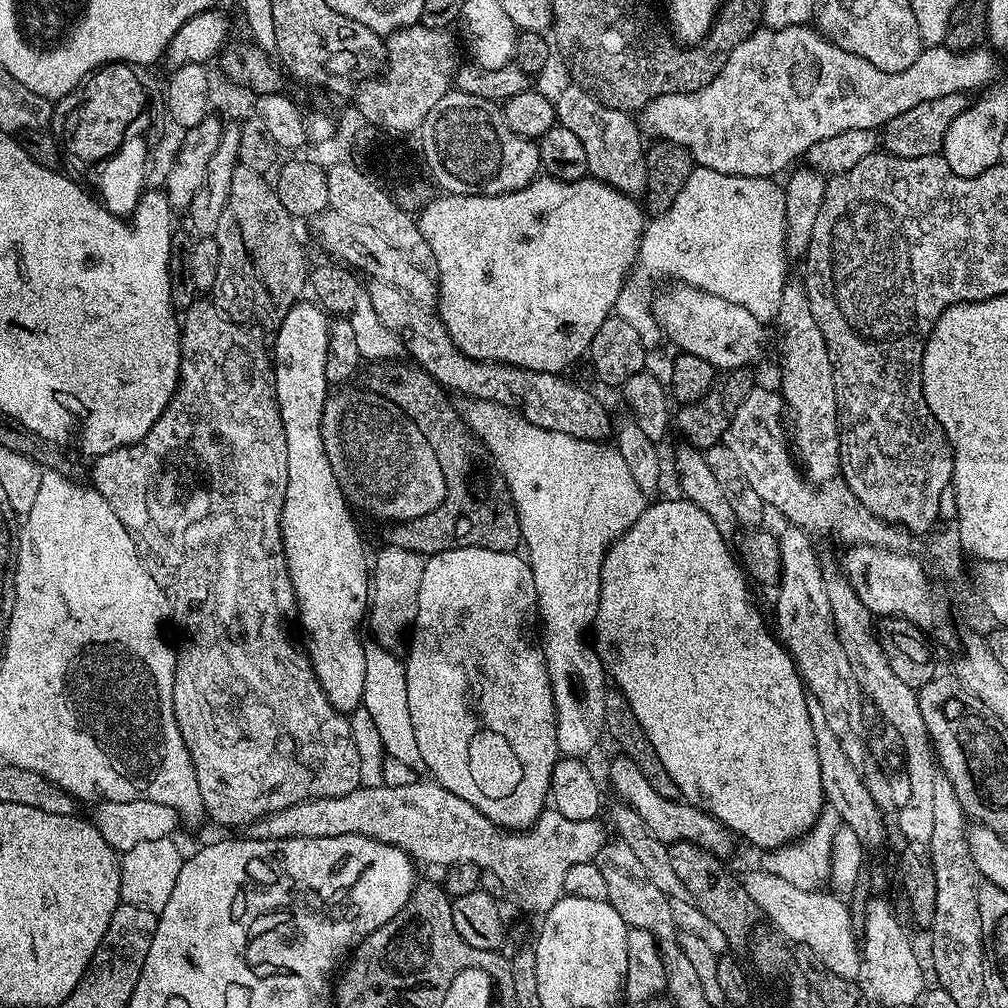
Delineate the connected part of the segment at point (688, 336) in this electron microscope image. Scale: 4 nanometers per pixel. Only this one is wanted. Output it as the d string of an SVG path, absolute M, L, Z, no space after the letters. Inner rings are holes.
M676 286L672 296L666 296L660 301L655 301L654 311L657 323L660 325L663 335L668 336L677 344L680 352L698 354L698 358L706 358L717 370L744 370L752 364L764 352L764 328L765 321L754 318L750 310L738 306L734 302L726 302L726 298L718 298L709 292L702 292L698 288Z

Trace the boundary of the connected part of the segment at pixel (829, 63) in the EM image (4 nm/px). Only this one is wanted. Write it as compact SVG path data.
M799 24L789 28L757 30L746 42L734 46L724 69L706 87L686 94L666 94L651 100L642 109L642 128L652 138L682 146L699 167L718 170L718 174L735 176L775 177L783 168L791 169L796 159L803 157L810 146L822 138L834 138L846 130L883 129L890 118L906 114L918 102L942 98L942 94L971 93L971 88L984 90L1000 72L997 53L981 46L970 52L951 52L943 46L928 46L920 57L901 72L878 70L866 58L858 58L845 48L832 43L815 27Z

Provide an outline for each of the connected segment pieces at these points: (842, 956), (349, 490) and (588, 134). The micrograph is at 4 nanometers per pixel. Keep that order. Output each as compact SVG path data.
M755 870L742 876L746 894L756 903L757 909L764 912L772 920L780 920L778 931L785 941L793 945L805 944L826 962L834 974L842 978L856 980L862 972L862 948L858 943L858 928L852 925L852 916L848 913L848 904L839 900L828 890L801 890L786 882L786 878L778 878L778 874L770 874L763 870Z
M344 386L333 391L322 410L322 438L326 446L326 458L330 458L330 470L334 470L334 478L338 478L344 499L357 513L365 512L383 522L413 520L430 514L430 510L444 501L446 494L446 478L442 474L442 466L438 466L438 458L430 442L426 442L422 430L418 430L418 426L414 426L410 417L394 402L376 392L359 392L352 387Z
M568 82L560 93L555 93L554 103L559 127L572 131L586 150L588 176L622 194L639 197L639 192L641 195L648 187L648 157L646 144L640 141L641 125L637 121L635 124L629 113L606 106L575 82Z

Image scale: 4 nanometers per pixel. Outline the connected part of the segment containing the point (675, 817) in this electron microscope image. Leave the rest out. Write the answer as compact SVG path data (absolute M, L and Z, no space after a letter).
M623 754L617 757L610 766L610 782L619 795L617 797L623 803L630 805L632 809L637 810L642 820L646 822L647 828L659 841L666 845L680 840L690 841L691 844L702 846L707 852L712 852L718 857L728 857L735 839L733 833L724 827L724 824L702 811L699 805L681 799L672 800L662 797L653 789L650 782L647 782L642 770L632 759Z

